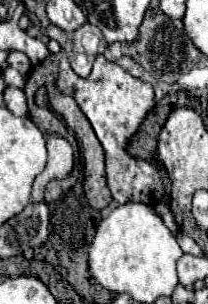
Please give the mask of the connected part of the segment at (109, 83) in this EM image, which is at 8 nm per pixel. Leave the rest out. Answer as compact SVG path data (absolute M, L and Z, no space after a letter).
M65 52L57 54L59 58L59 78L57 86L63 94L69 94L77 100L83 114L89 118L103 150L105 150L105 164L107 164L107 184L111 188L113 200L125 204L125 200L141 200L143 204L159 204L165 200L165 190L157 168L149 162L137 160L127 154L127 140L139 130L141 122L145 120L147 112L155 106L153 100L153 86L133 78L127 70L109 62L103 54L95 58L93 70L87 78L81 78L69 66Z

